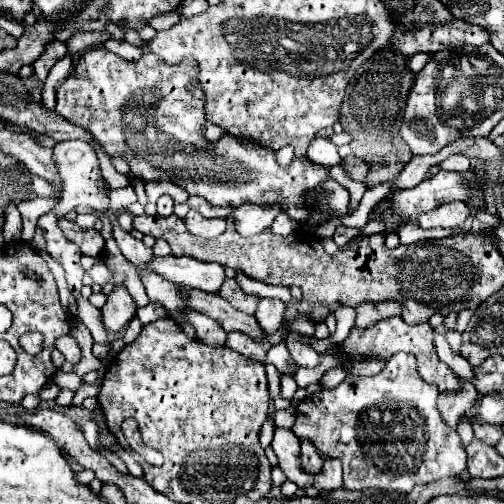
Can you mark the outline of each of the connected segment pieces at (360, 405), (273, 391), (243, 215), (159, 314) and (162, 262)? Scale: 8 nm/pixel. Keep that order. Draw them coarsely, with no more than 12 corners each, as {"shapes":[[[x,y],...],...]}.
{"shapes":[[[414,355],[306,397],[344,487],[408,493],[466,451]],[[266,363],[270,397],[280,395],[280,373],[272,363]],[[246,203],[232,219],[242,237],[268,229],[280,207]],[[150,303],[136,309],[142,325],[162,319],[162,305]],[[194,257],[154,259],[148,269],[168,281],[218,293],[220,263]]]}

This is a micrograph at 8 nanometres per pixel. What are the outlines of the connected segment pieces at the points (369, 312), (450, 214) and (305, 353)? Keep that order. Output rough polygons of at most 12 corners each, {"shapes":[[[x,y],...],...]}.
{"shapes":[[[398,301],[360,303],[356,327],[368,329],[382,319],[400,315]],[[464,203],[440,205],[418,217],[422,229],[460,227],[468,217]],[[286,337],[286,347],[298,367],[316,367],[320,355],[300,339]]]}

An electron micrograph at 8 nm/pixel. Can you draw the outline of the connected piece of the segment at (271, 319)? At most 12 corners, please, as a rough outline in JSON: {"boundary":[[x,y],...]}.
{"boundary":[[260,299],[254,313],[260,329],[272,335],[284,321],[286,303]]}

